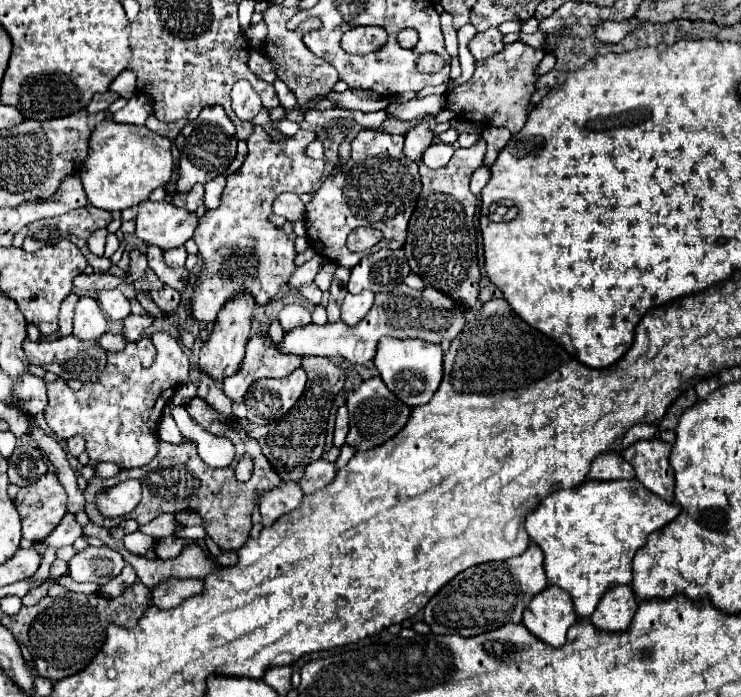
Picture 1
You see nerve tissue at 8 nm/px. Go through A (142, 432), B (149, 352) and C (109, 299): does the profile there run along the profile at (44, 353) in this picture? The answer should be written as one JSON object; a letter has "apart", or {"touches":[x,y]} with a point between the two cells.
{"A":{"touches":[101,371]},"B":"apart","C":"apart"}

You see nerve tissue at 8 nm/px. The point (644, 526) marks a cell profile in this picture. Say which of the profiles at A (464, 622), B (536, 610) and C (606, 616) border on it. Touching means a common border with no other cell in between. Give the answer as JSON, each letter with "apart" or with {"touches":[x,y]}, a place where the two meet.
{"A":{"touches":[542,560]},"B":{"touches":[569,594]},"C":{"touches":[603,595]}}

